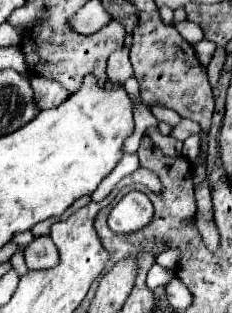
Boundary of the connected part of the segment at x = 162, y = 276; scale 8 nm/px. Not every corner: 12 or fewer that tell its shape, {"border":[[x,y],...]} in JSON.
{"border":[[154,263],[146,285],[156,289],[176,277],[172,269]]}

